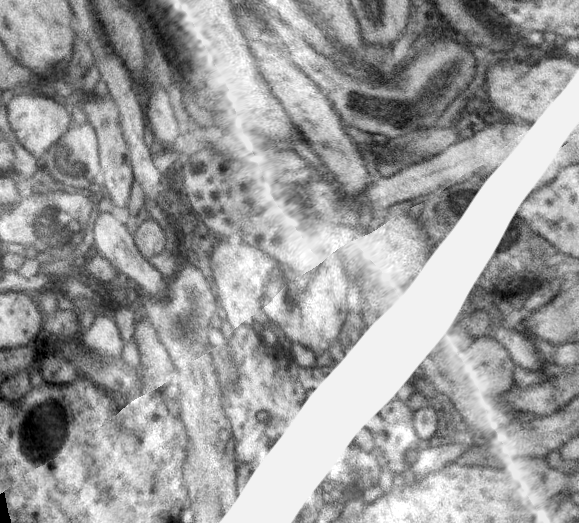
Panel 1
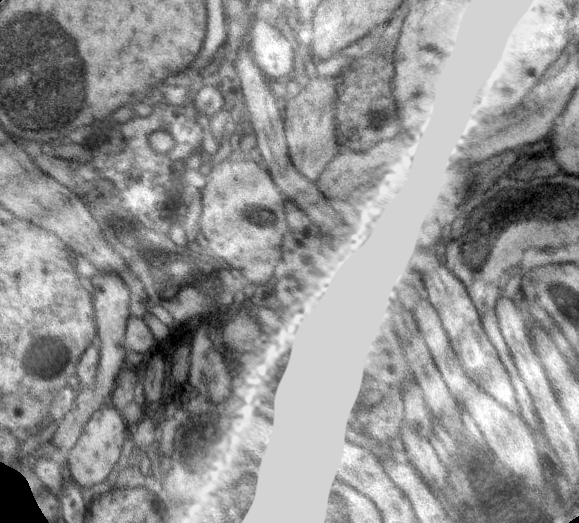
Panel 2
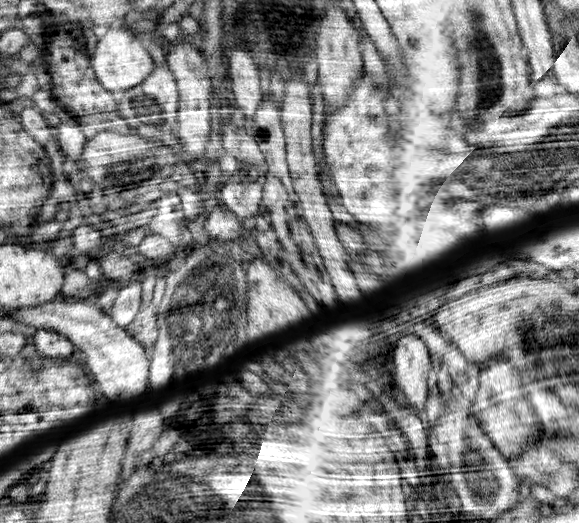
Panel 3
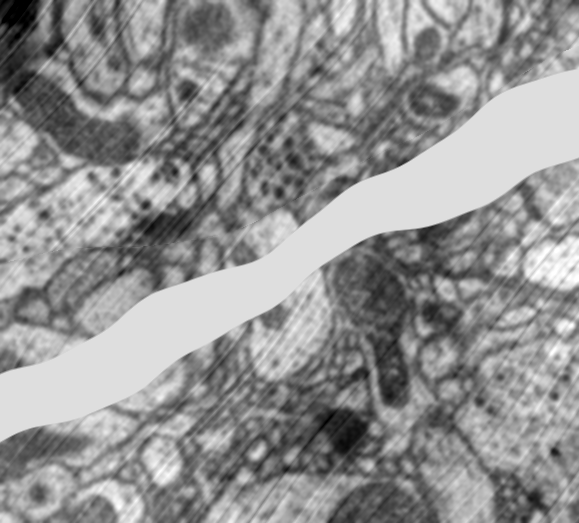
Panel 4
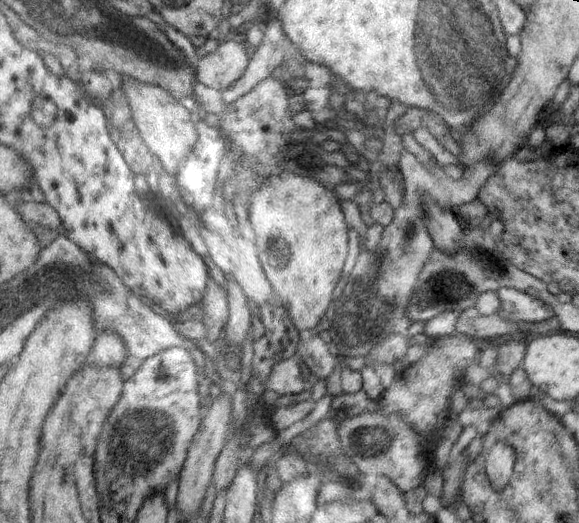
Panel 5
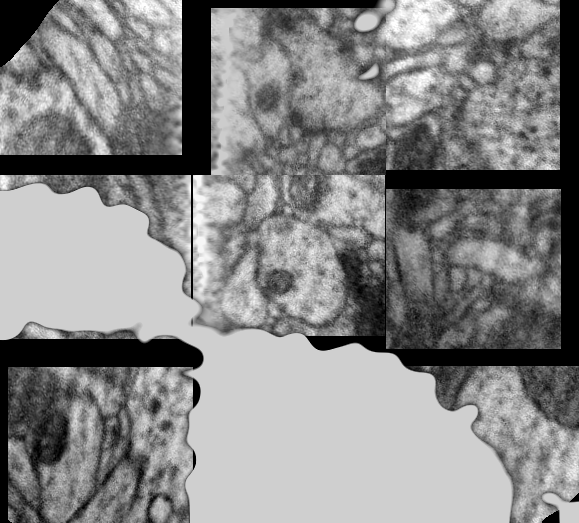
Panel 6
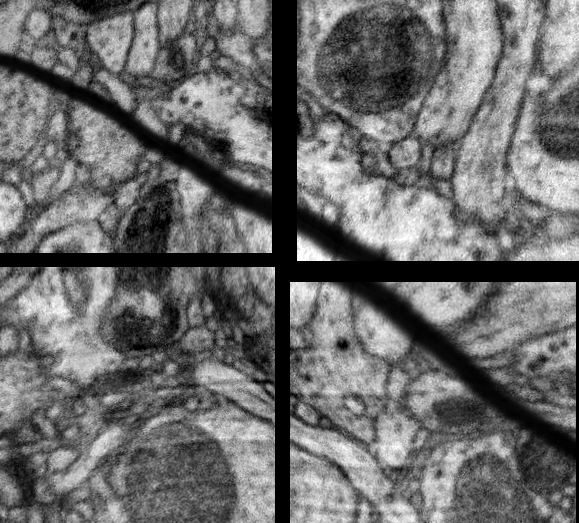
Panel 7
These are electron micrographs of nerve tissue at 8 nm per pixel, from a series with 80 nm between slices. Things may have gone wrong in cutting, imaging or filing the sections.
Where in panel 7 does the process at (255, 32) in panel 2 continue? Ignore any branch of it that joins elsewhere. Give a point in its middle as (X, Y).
(395, 431)

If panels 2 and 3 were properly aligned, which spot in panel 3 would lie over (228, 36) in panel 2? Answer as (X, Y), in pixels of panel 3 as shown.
(397, 418)

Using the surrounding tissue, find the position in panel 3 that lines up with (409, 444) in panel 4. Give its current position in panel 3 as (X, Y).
(136, 423)

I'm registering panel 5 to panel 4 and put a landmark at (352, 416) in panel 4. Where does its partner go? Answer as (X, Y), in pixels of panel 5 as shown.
(400, 155)

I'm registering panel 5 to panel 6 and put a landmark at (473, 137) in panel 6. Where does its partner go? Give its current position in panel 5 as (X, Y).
(527, 250)

